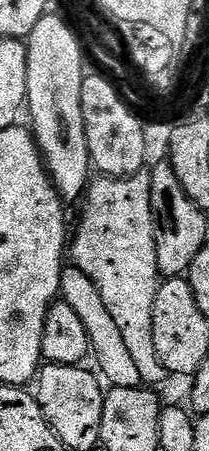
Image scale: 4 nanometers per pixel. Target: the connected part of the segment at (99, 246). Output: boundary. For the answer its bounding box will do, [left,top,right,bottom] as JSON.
[71,171,168,387]

